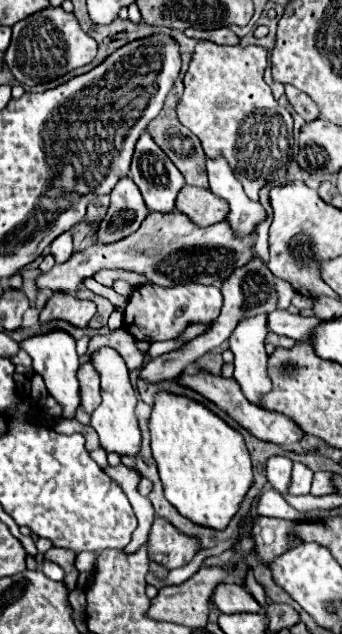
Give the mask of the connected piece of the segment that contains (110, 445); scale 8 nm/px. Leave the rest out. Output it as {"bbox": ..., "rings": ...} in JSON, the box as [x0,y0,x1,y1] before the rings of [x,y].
{"bbox":[90,348,142,456],"rings":[[[100,348],[94,356],[92,356],[92,364],[100,374],[100,392],[102,392],[102,402],[98,406],[98,414],[92,414],[90,418],[90,426],[98,432],[98,440],[100,446],[106,452],[116,452],[120,456],[136,456],[140,452],[140,444],[142,444],[142,434],[138,428],[138,418],[134,414],[136,408],[136,392],[130,384],[128,378],[128,368],[122,360],[122,356],[112,350],[112,348]]]}

